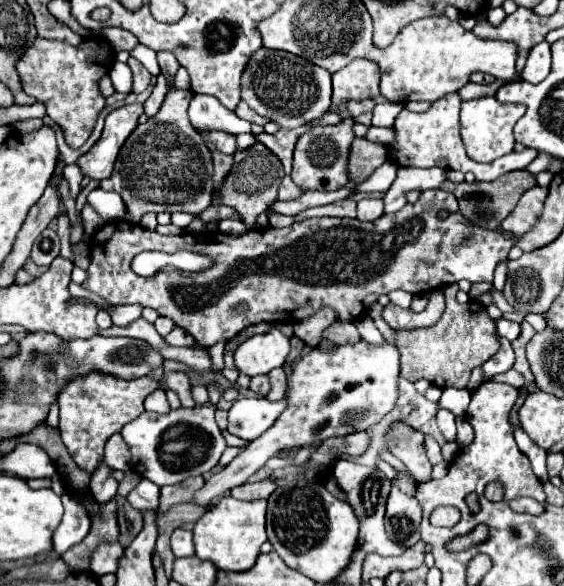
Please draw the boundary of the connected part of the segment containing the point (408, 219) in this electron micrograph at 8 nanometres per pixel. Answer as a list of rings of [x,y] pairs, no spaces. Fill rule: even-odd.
[[[533,187],[525,191],[525,195],[519,199],[517,207],[503,219],[499,229],[483,229],[475,227],[469,219],[463,219],[459,215],[459,205],[455,195],[445,193],[441,189],[423,191],[417,203],[407,203],[401,211],[381,215],[375,221],[359,221],[349,217],[317,217],[317,219],[305,219],[297,221],[291,227],[285,229],[273,229],[267,231],[249,231],[241,237],[231,237],[217,231],[205,231],[205,233],[183,233],[183,235],[159,235],[157,231],[143,229],[141,225],[119,221],[119,223],[107,223],[103,225],[89,241],[91,247],[91,263],[87,267],[87,279],[83,283],[83,289],[103,297],[111,305],[131,305],[137,303],[141,307],[157,309],[159,315],[173,319],[177,325],[185,327],[197,341],[197,345],[209,349],[219,339],[229,341],[235,337],[241,329],[247,325],[255,325],[261,321],[267,323],[295,323],[301,319],[307,319],[315,315],[321,307],[331,307],[335,311],[337,321],[355,321],[361,315],[369,313],[369,307],[381,297],[395,289],[403,289],[409,293],[427,293],[441,285],[457,283],[461,279],[469,279],[471,283],[487,281],[493,283],[493,271],[495,265],[503,259],[507,259],[507,253],[511,247],[517,245],[517,239],[521,239],[523,233],[527,233],[543,213],[543,205],[547,199],[545,187]],[[441,209],[447,209],[449,215],[445,219],[439,219],[437,213]],[[505,231],[513,231],[517,237],[513,241],[507,241],[503,237]],[[179,249],[211,249],[211,267],[205,271],[189,273],[175,267],[167,267],[153,277],[137,277],[131,271],[131,259],[141,251],[165,251],[165,253],[177,253]],[[245,301],[249,309],[245,313],[235,313],[235,305]]]

